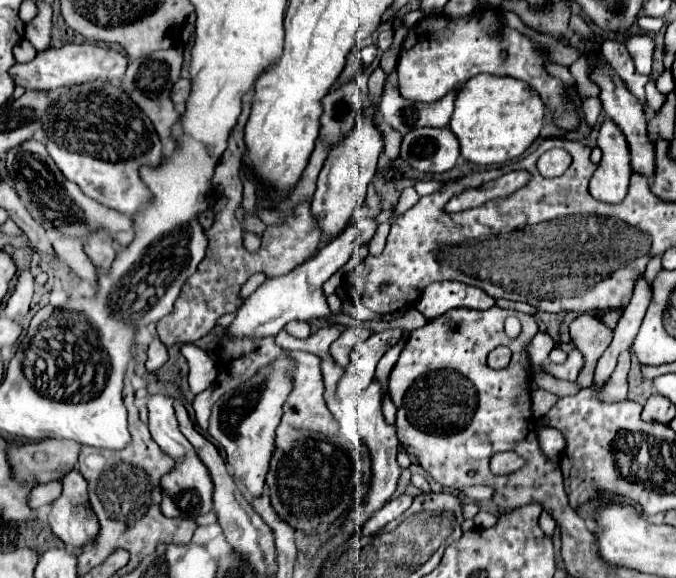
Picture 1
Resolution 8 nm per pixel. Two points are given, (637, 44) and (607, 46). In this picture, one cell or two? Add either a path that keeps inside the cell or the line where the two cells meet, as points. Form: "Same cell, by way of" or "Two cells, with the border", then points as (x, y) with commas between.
Two cells, with the border (626, 46), (634, 60), (636, 69), (640, 73), (651, 77)

